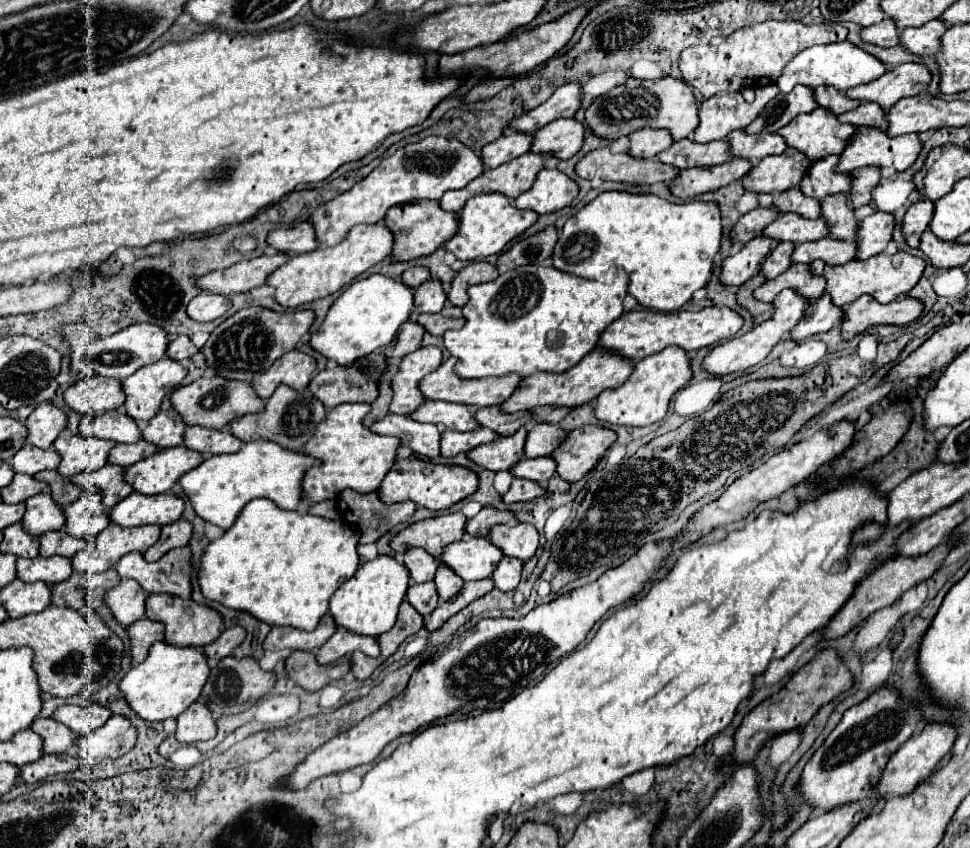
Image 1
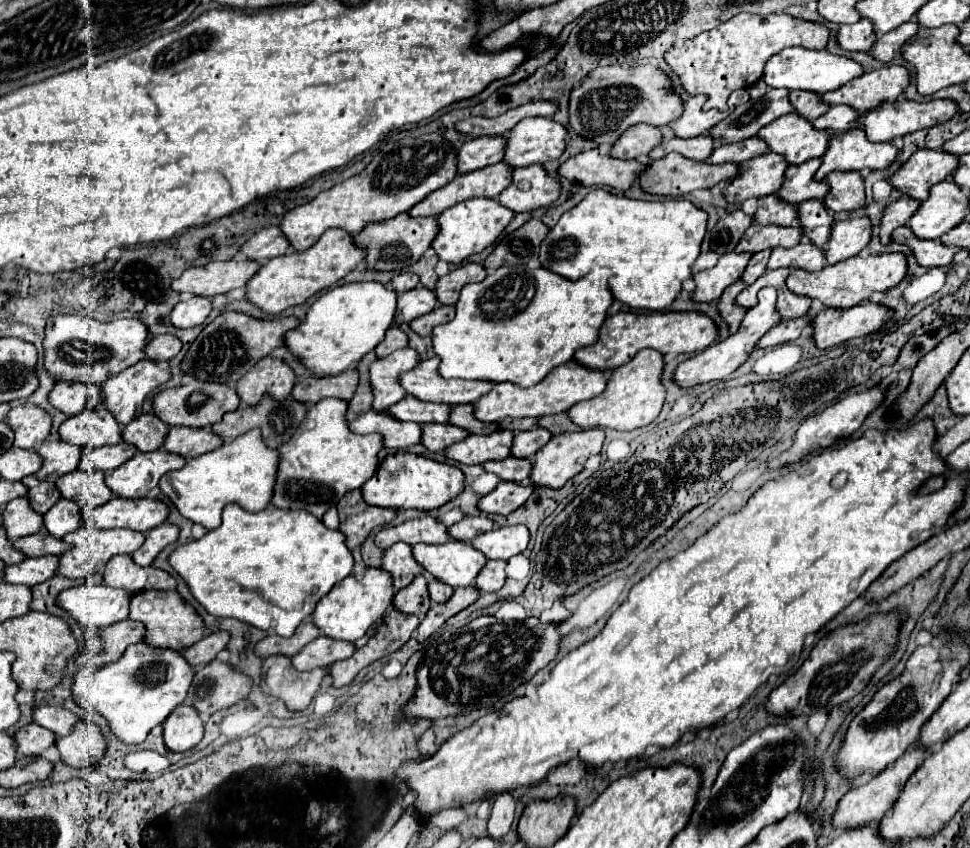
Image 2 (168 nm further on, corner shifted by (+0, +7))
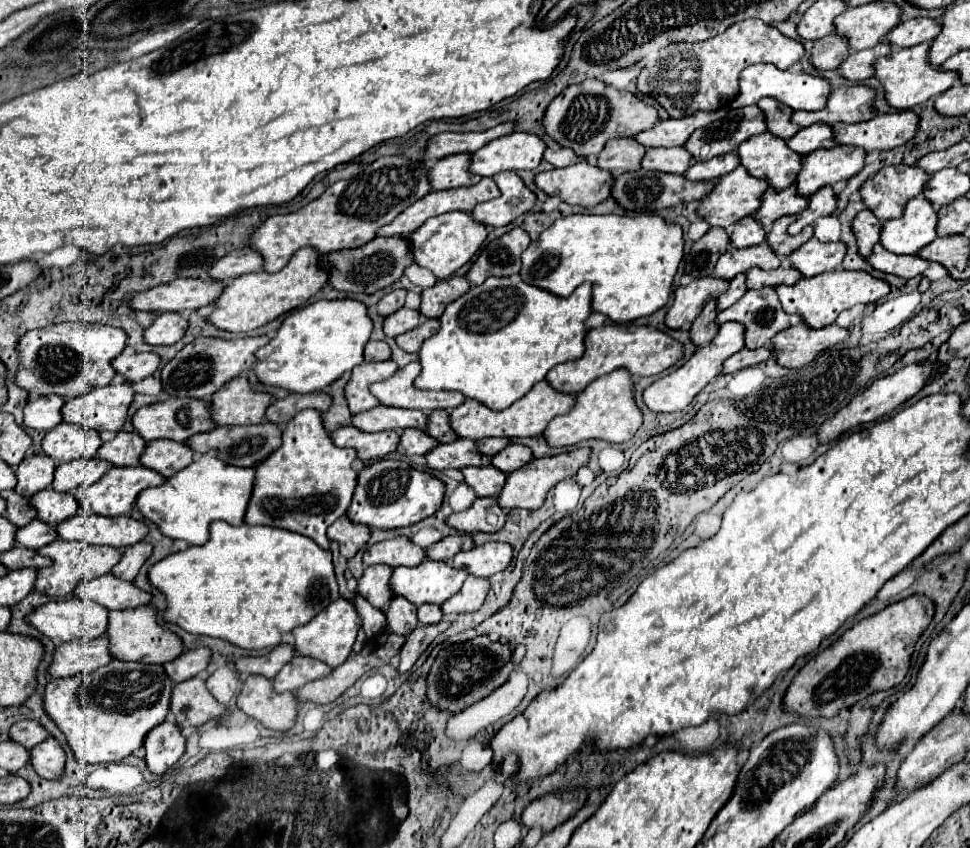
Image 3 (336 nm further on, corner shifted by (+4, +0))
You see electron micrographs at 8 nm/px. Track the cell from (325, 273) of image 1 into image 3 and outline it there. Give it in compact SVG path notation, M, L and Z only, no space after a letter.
M304 247L294 253L290 263L278 271L258 271L258 273L246 273L238 279L232 279L224 293L216 301L216 311L208 317L210 323L214 323L218 329L226 331L252 331L258 329L276 317L304 305L312 295L316 295L330 279L330 269L322 267L320 253L314 247Z

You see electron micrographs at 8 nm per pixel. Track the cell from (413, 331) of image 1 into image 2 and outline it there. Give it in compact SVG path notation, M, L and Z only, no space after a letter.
M390 328L386 332L386 338L376 346L376 356L382 358L382 356L388 356L392 354L394 350L400 350L400 348L406 348L408 346L408 336L400 330L400 328Z

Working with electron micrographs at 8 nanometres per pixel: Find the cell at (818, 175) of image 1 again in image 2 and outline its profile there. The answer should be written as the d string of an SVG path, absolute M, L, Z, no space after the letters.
M820 158L804 162L800 166L788 166L784 172L784 184L778 192L778 198L786 204L800 204L804 200L822 200L828 188L824 180L822 182L814 180L818 166Z

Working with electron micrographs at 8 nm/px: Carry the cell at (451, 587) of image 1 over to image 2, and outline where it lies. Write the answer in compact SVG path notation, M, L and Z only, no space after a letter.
M432 578L430 584L428 584L428 592L430 592L430 600L432 600L432 602L438 602L438 604L450 600L450 596L454 594L454 590L452 590L448 584L442 584L442 582L434 580L434 578Z

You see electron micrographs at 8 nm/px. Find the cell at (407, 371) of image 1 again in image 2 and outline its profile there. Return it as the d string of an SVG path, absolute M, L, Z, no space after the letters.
M404 348L398 352L392 352L386 358L378 358L370 364L370 386L374 394L372 408L376 412L384 412L388 406L396 404L406 396L404 388L398 384L398 376L402 372L408 372L418 364L418 354L412 348Z

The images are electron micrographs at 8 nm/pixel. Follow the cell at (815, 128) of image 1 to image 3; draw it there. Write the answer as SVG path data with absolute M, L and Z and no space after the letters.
M770 131L750 137L738 147L738 155L750 175L766 179L776 191L784 191L796 181L804 159L804 155L792 151L784 139Z

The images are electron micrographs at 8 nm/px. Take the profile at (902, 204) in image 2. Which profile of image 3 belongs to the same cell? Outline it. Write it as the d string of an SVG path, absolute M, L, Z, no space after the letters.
M864 209L856 215L854 219L854 233L858 239L858 251L864 257L870 257L870 251L874 247L874 243L878 243L880 239L880 231L882 231L882 223L876 215L872 215L870 209Z

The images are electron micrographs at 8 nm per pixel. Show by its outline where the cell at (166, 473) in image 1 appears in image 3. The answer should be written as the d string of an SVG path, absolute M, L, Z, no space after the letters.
M136 465L136 467L112 467L98 483L86 487L86 489L78 489L76 491L76 499L82 507L90 509L92 513L98 513L98 515L106 515L106 517L118 517L118 515L126 515L130 513L136 497L148 489L148 487L154 487L154 485L160 485L162 481L166 481L166 477L158 475L158 471L154 469L148 469L144 465Z

